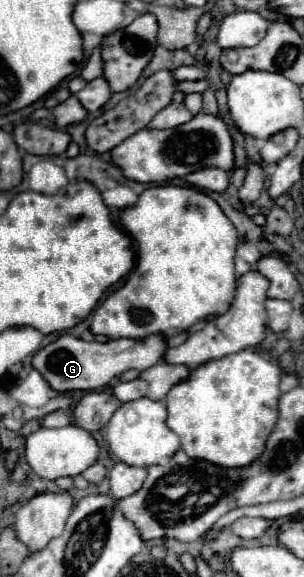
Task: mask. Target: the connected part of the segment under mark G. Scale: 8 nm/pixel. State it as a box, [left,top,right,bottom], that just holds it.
[32,334,166,392]

